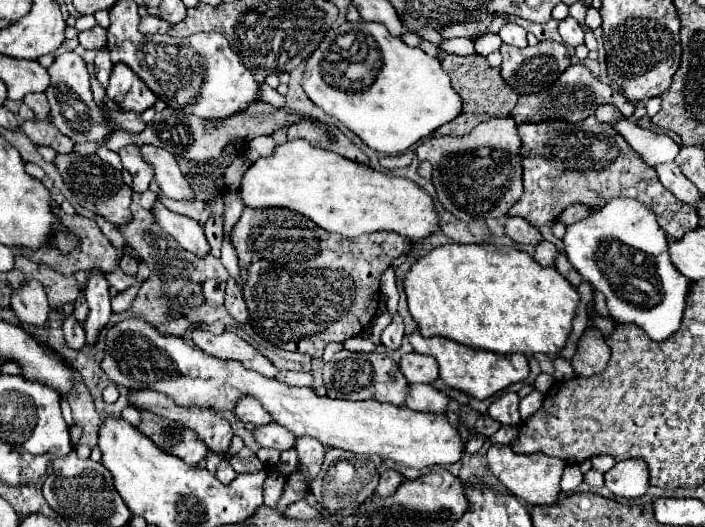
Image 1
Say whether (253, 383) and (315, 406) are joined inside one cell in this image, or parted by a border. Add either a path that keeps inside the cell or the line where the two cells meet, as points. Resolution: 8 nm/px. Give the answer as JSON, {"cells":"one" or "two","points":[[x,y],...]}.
{"cells":"one","points":[[308,405]]}

